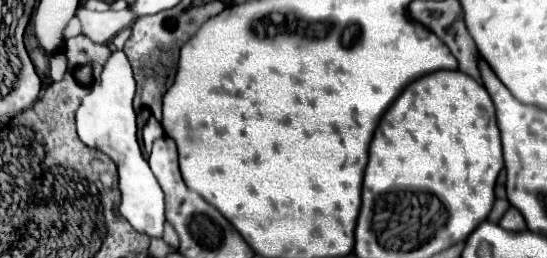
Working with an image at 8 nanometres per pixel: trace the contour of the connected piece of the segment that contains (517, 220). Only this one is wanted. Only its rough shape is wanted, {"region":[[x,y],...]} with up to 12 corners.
{"region":[[514,206],[506,210],[500,226],[512,232],[526,230],[522,214]]}

